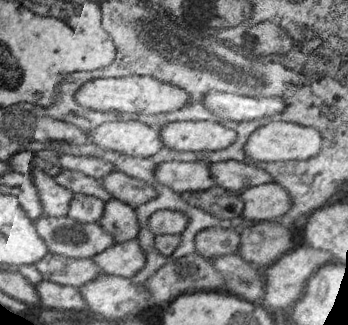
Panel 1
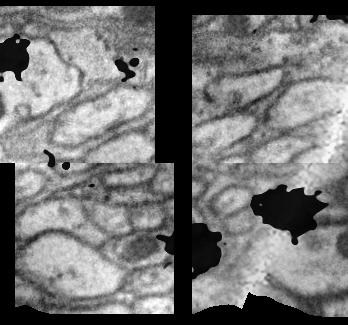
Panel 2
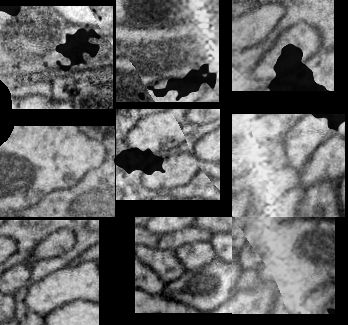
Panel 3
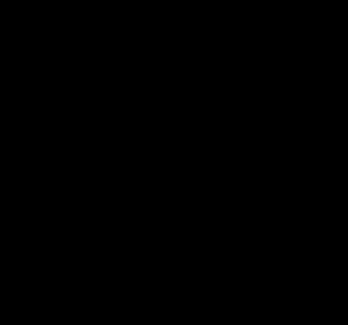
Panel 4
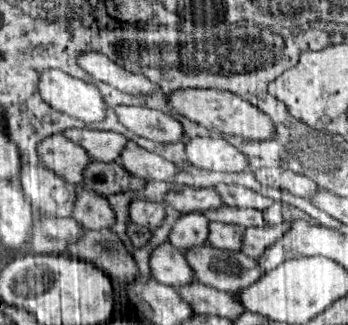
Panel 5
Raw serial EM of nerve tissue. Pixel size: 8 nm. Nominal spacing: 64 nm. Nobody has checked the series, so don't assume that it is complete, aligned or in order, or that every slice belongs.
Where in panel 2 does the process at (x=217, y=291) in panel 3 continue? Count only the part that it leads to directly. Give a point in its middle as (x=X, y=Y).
(x=141, y=250)

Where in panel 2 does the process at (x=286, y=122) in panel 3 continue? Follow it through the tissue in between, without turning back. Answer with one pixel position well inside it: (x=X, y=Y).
(x=276, y=154)

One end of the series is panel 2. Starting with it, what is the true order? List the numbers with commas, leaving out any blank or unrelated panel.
2, 1, 5, 3

